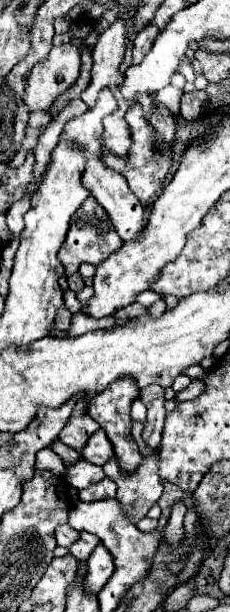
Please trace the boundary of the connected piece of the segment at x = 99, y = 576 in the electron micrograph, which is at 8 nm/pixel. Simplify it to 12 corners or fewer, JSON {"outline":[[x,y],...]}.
{"outline":[[101,544],[87,560],[85,594],[97,596],[115,566]]}

